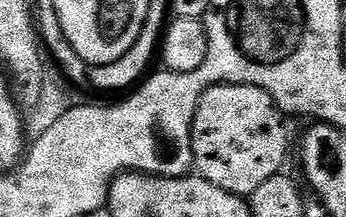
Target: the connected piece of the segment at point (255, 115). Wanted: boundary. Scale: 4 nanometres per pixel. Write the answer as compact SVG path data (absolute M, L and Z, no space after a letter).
M221 83L219 87L208 89L208 93L200 97L190 134L190 152L194 155L197 174L212 181L212 185L220 185L220 189L228 193L249 197L256 189L260 189L260 185L264 185L264 181L275 178L281 172L278 170L286 159L286 127L282 122L282 112L272 97L264 93L264 89L231 83Z

